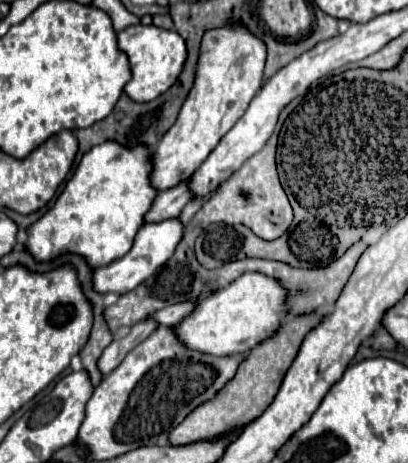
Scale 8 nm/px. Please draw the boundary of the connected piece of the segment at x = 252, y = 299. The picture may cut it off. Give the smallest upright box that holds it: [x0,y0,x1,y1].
[175,274,287,356]

